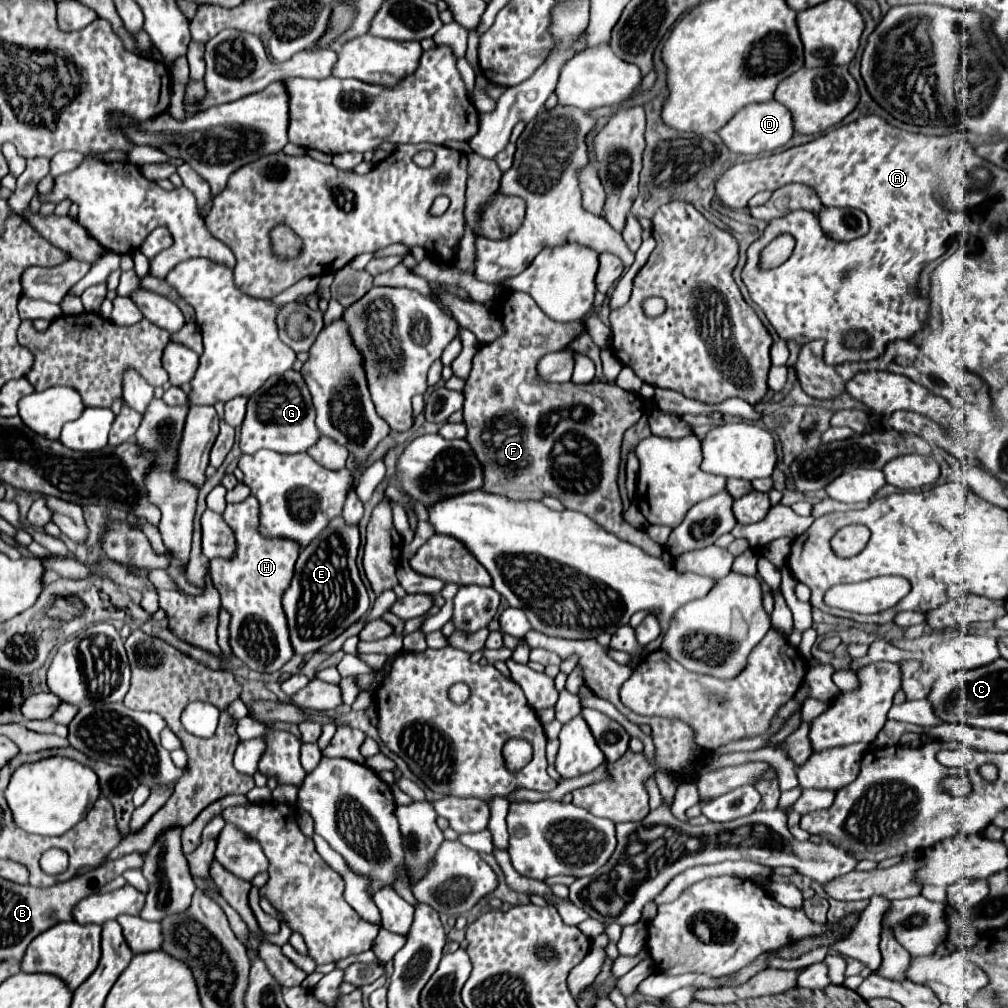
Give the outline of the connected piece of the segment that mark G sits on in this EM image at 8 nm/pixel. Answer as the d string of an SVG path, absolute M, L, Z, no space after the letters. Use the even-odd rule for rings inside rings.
M288 369L282 375L274 375L248 399L248 411L242 423L240 449L242 453L256 453L260 449L270 449L282 455L290 453L306 453L318 437L322 437L316 429L316 409L308 391L308 385L300 371Z

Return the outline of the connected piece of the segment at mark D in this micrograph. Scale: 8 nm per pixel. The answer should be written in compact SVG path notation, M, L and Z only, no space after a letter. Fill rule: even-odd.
M766 101L766 103L756 103L756 105L746 105L744 109L740 109L718 133L724 141L724 145L732 151L732 153L740 153L740 155L760 155L760 153L770 153L778 147L782 147L784 143L790 141L794 129L792 129L792 117L790 111L780 105L778 101Z

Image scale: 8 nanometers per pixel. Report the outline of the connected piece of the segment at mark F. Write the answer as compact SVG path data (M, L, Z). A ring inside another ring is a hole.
M514 291L510 297L502 299L502 305L498 301L498 309L502 309L502 323L506 327L506 335L488 343L488 345L482 345L480 351L476 353L474 357L474 365L472 365L472 373L470 377L466 379L466 385L464 385L464 423L466 423L466 429L468 429L468 435L466 435L466 441L470 443L470 447L474 449L474 455L478 457L478 461L482 461L482 469L486 469L486 485L482 485L482 489L486 489L486 493L502 493L504 497L514 497L514 501L540 501L544 499L546 495L554 497L566 507L566 509L574 509L574 511L580 511L580 513L586 513L592 521L596 521L598 525L602 525L606 531L614 533L616 537L620 537L622 541L628 541L640 549L644 549L648 555L656 555L656 557L662 557L664 555L664 547L654 543L646 531L640 531L640 529L634 529L632 525L628 525L624 519L622 519L622 501L620 501L620 495L618 495L618 485L616 485L616 479L618 479L618 467L620 467L620 443L622 443L622 435L628 427L632 427L640 415L644 413L644 401L640 399L640 395L636 393L628 393L624 389L620 389L618 385L612 385L612 383L600 383L600 381L592 381L586 384L575 383L546 383L542 385L538 373L536 373L536 361L548 353L548 349L564 349L566 345L570 345L572 339L576 339L582 331L582 325L580 321L574 321L574 323L556 323L552 319L548 319L540 309L538 305L534 303L534 299L522 291ZM520 381L540 381L540 383L532 383L532 385L526 385L530 387L530 393L528 393L528 401L520 399ZM564 437L570 437L570 463L560 463L560 465L554 465L552 459L550 459L550 453L552 453L552 447L556 441L562 441Z

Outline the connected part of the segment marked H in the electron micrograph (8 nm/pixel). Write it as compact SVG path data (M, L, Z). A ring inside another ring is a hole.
M252 495L246 501L226 505L224 521L230 523L234 531L236 551L230 559L212 559L210 569L216 589L222 593L222 607L230 613L230 649L252 671L274 673L294 655L282 609L282 593L288 589L290 577L294 575L300 545L290 539L262 537L258 529L260 509Z

